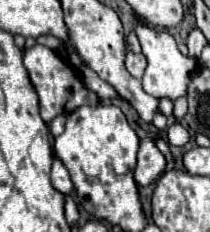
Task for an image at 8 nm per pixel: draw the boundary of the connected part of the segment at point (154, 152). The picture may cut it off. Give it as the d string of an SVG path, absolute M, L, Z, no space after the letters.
M132 125L132 127L140 135L138 165L134 169L134 179L138 181L138 185L150 185L164 173L166 159L164 159L164 155L158 151L158 147L146 137L146 133L138 125Z

